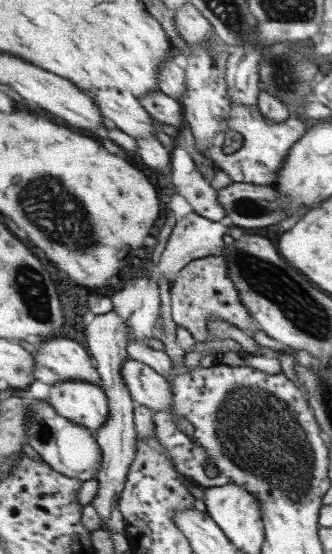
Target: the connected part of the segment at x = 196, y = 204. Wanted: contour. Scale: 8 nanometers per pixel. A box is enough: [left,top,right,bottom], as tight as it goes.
[172,136,227,221]

